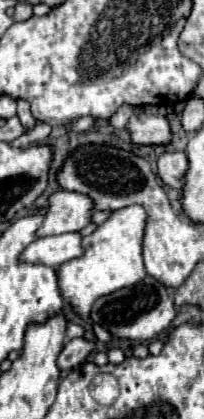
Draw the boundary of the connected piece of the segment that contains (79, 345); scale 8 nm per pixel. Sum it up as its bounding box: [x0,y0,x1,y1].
[57,338,95,370]

